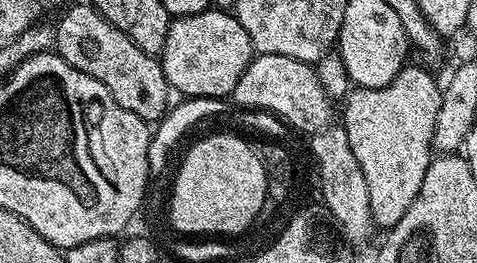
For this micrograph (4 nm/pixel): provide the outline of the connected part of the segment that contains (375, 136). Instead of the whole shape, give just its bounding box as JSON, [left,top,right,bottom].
[343,63,442,231]

